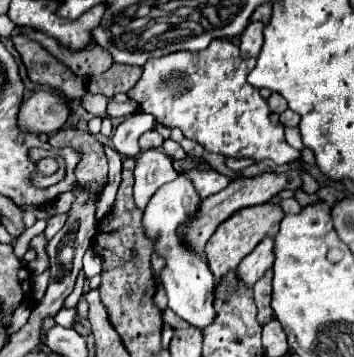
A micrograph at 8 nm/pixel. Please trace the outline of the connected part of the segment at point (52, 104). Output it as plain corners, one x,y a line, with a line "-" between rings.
38,91
20,105
18,127
24,133
54,133
68,119
68,107
60,95

